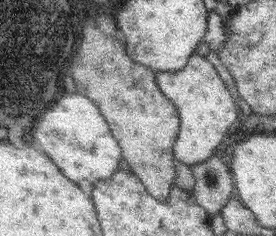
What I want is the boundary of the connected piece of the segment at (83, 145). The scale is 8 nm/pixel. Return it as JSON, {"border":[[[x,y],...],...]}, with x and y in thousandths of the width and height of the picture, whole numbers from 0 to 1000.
{"border":[[[246,398],[225,407],[196,449],[181,453],[138,500],[127,547],[109,576],[94,576],[152,640],[178,653],[246,754],[297,780],[322,763],[341,780],[366,763],[399,763],[431,729],[435,686],[453,669],[453,644],[377,483],[362,475],[355,441],[297,398]]]}

